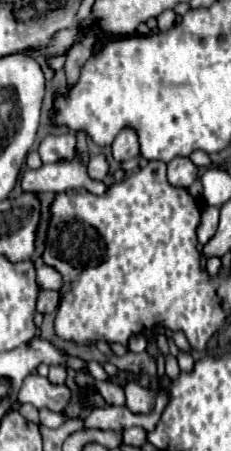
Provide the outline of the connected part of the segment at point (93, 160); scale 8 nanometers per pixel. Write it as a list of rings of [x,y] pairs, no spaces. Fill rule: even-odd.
[[[102,155],[90,157],[90,163],[88,163],[88,175],[90,175],[90,179],[100,181],[100,177],[106,177],[106,173],[108,173],[106,159]]]

